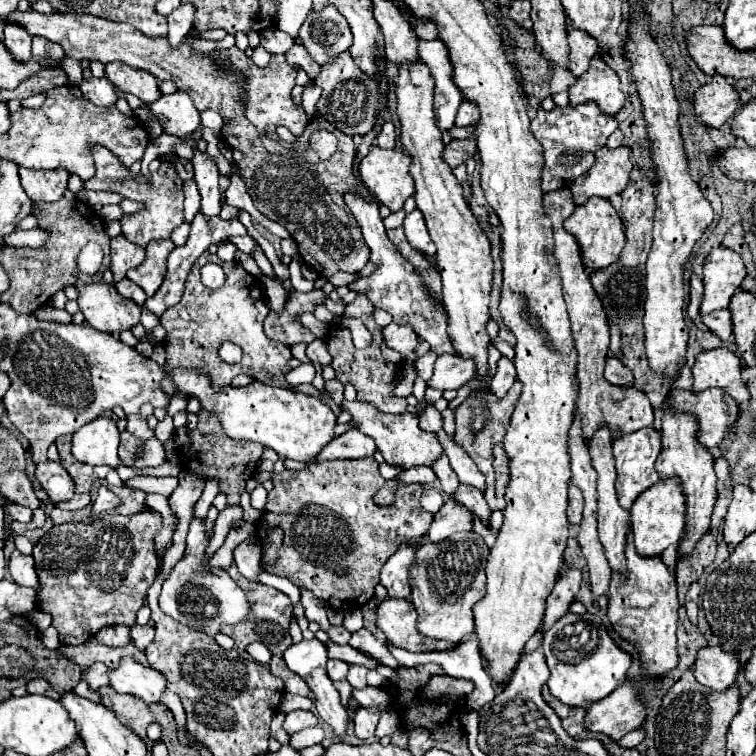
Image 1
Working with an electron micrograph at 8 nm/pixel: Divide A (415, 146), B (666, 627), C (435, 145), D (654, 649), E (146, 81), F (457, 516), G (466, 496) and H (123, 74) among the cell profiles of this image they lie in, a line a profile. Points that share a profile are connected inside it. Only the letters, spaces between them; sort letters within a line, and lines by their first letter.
A C
B D
E H
F
G

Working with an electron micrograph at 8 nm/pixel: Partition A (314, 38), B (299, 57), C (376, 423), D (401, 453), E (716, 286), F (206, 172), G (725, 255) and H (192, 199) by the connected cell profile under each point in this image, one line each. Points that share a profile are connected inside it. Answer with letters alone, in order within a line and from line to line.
A
B
C D
E G
F
H

